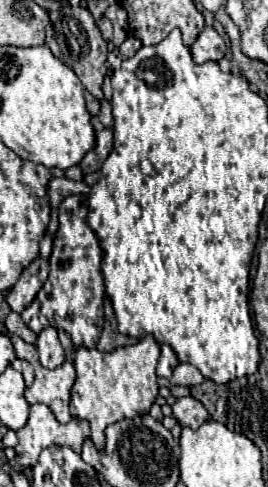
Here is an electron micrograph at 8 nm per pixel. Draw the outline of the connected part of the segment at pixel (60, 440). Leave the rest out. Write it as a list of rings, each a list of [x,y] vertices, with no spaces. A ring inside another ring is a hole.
[[[33,404],[29,422],[17,432],[17,462],[21,466],[35,466],[41,450],[49,446],[69,446],[77,454],[81,452],[83,442],[91,436],[89,424],[85,420],[73,418],[69,424],[57,422],[53,412],[45,404]]]

